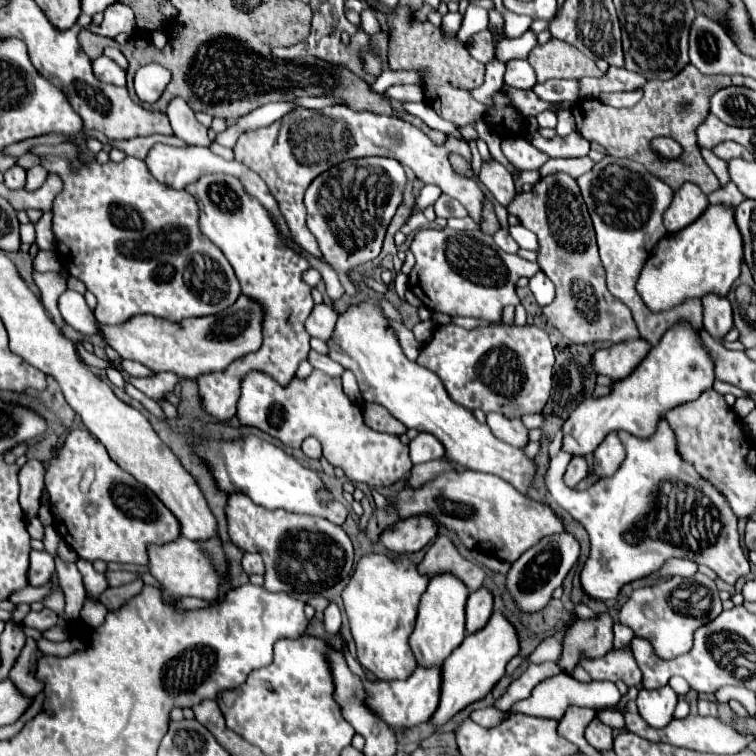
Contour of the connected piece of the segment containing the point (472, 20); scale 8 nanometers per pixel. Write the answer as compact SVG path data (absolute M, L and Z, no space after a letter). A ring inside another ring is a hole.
M468 5L466 13L464 13L464 19L462 19L462 27L456 33L458 39L462 43L466 43L470 35L474 35L482 29L488 29L488 11L482 9L482 7L476 7L476 5Z

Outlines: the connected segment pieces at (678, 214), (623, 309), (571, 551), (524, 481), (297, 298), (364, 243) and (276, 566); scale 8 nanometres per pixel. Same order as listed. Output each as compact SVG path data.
M694 183L682 185L664 213L664 227L668 233L676 233L696 221L708 209L708 197Z
M556 173L540 179L530 193L522 191L514 195L514 201L508 205L508 213L514 213L522 225L538 237L538 265L556 285L556 297L542 309L542 313L566 339L572 343L622 343L640 337L630 309L622 301L614 299L606 287L594 227L572 177Z
M570 533L548 535L542 541L538 541L538 545L522 553L520 559L516 559L510 565L510 571L506 573L506 591L512 595L516 609L522 613L536 613L544 609L552 599L552 593L562 585L564 577L576 563L578 555L580 555L580 545Z
M364 299L358 305L350 305L344 313L340 313L332 339L328 341L330 353L336 363L344 369L350 369L360 385L362 399L366 403L378 403L390 411L392 417L402 421L408 429L426 431L436 435L444 447L446 457L466 469L484 471L502 477L512 483L518 491L526 493L528 485L534 477L534 463L528 459L522 449L510 447L504 441L498 441L488 425L480 425L472 411L456 405L438 375L414 361L408 361L404 355L396 331L390 327L388 317L380 309L376 299Z
M224 173L204 175L196 183L188 185L186 191L198 201L200 231L214 245L218 245L218 249L234 267L242 287L242 295L254 299L254 303L258 303L264 311L262 347L236 359L224 371L206 373L198 379L202 409L218 421L230 421L236 415L240 381L250 369L264 371L272 375L280 385L288 385L290 377L294 377L298 369L298 363L308 359L310 335L304 329L304 321L310 315L314 301L310 295L310 287L302 281L302 273L310 265L306 263L306 259L298 257L282 243L268 211L252 195L246 193L236 177Z
M364 157L342 161L318 175L306 189L304 203L308 209L308 227L318 239L324 259L337 269L345 293L352 298L356 296L356 289L349 289L355 287L350 280L344 279L352 267L378 257L386 227L404 199L406 183L406 171L398 161L386 157Z
M234 493L226 503L228 533L236 547L252 553L262 553L266 573L264 587L290 595L320 593L348 577L354 565L354 549L342 527L324 521L322 517L298 515L284 509L268 511L254 505L250 497Z

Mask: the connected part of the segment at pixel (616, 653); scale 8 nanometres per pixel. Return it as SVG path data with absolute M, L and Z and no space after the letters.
M622 647L622 649L612 649L604 657L584 657L580 665L588 671L592 679L608 679L608 681L618 681L622 679L628 687L638 685L642 681L642 673L634 661L632 649Z

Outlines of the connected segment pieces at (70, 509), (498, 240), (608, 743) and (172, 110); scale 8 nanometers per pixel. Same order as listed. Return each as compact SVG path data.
M86 429L70 431L62 447L58 447L58 453L46 471L46 489L50 493L56 531L60 531L64 541L86 561L102 559L106 563L116 561L148 565L148 545L164 545L180 537L180 527L174 513L170 513L170 509L166 509L166 505L162 505L162 501L158 501L158 497L146 489L146 485L116 465L116 461L110 459L106 449Z
M500 229L493 235L493 240L506 253L516 254L519 250L518 244L505 229Z
M592 719L590 725L586 727L586 741L596 749L596 751L612 751L614 749L614 733L608 725L600 723L598 719Z
M174 99L168 105L166 111L172 131L178 139L182 139L188 145L202 145L202 147L210 147L210 137L206 133L206 127L202 123L198 123L198 119L194 117L194 111L186 105L186 101L182 99Z

